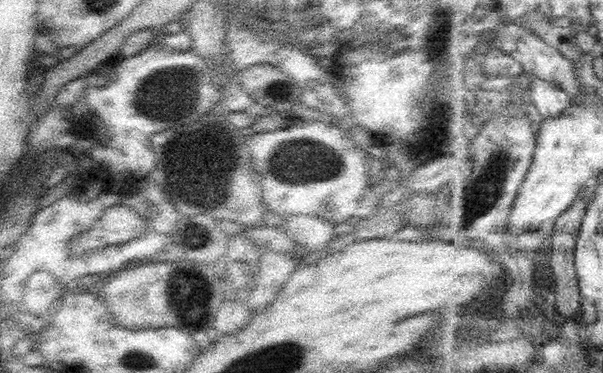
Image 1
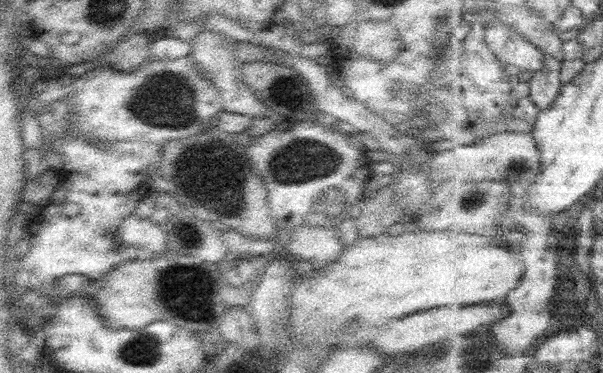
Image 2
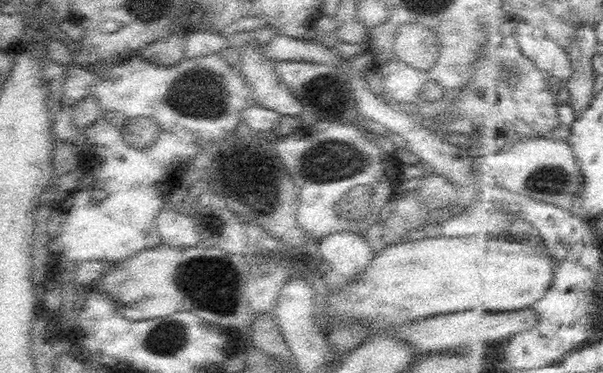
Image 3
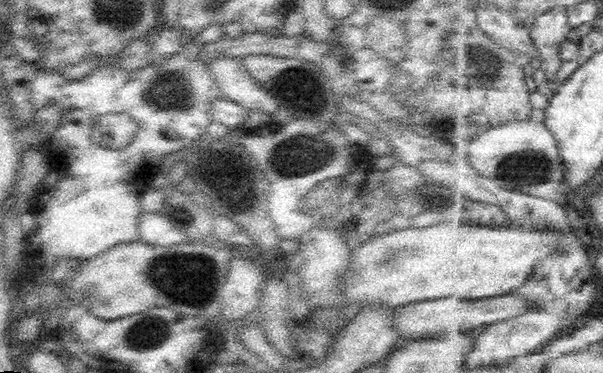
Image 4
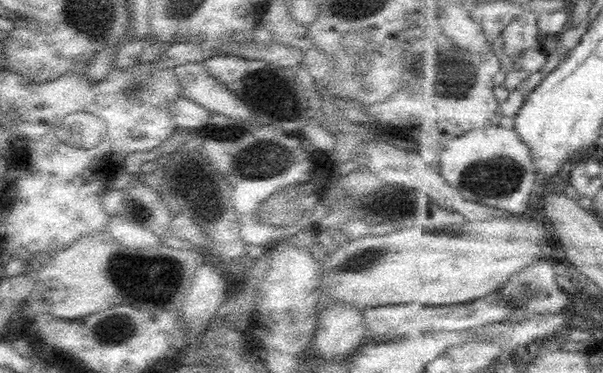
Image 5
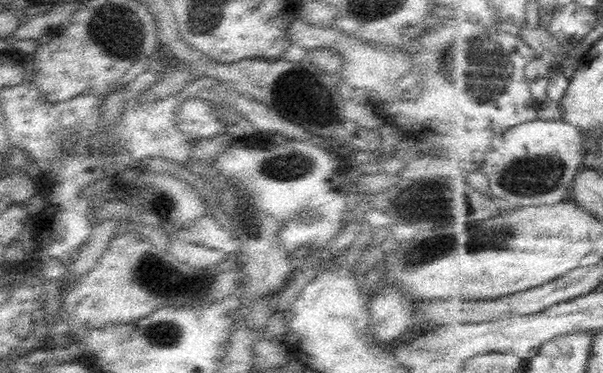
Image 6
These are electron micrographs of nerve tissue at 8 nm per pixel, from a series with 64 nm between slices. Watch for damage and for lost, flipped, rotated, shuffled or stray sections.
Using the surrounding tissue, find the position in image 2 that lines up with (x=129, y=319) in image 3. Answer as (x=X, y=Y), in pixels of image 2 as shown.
(x=106, y=330)

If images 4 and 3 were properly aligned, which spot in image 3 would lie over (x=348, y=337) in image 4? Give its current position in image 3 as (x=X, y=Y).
(x=371, y=345)

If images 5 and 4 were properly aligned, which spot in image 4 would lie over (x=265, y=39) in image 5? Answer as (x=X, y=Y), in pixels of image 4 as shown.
(x=297, y=35)

